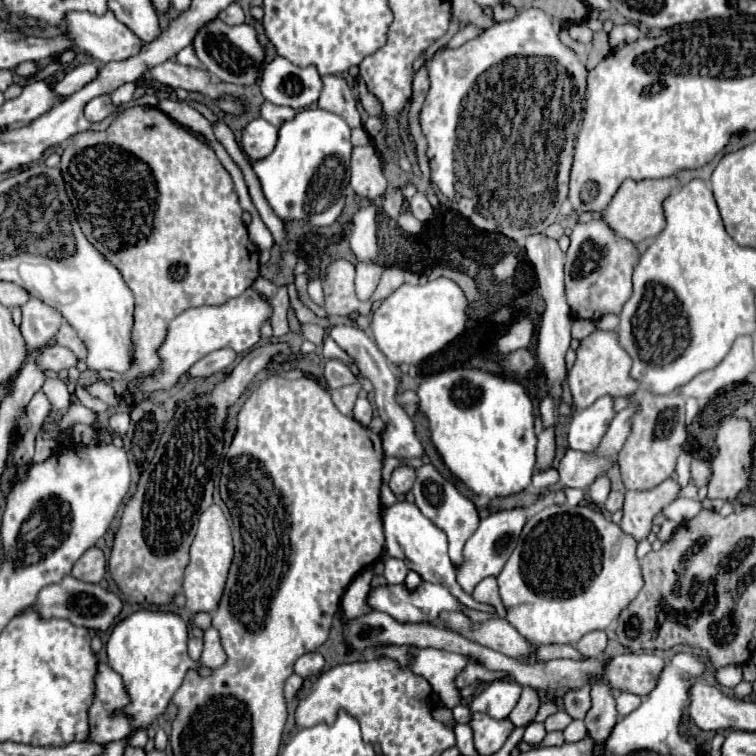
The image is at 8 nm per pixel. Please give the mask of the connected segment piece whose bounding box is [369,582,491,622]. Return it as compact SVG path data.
M421 582L421 586L415 592L409 592L405 588L405 584L399 584L399 586L379 586L379 588L371 590L369 606L373 610L381 610L381 612L389 614L397 622L435 622L437 614L441 610L461 610L473 622L485 622L485 620L491 618L489 614L483 614L483 612L477 612L477 610L467 610L465 606L461 606L457 602L455 596L451 596L449 590L443 590L443 586L435 586L435 584L429 584L429 582Z

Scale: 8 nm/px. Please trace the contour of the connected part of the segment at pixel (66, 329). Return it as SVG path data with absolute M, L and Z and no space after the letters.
M67 322L61 324L61 328L59 328L57 336L55 336L55 342L57 342L59 346L69 348L69 350L75 352L75 354L87 354L87 346L85 346L85 342L75 334L75 330L73 330Z

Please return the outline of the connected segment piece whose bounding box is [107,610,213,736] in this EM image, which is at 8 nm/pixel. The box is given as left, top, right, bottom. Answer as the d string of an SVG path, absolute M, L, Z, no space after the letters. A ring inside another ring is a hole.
M139 610L129 618L121 620L107 642L109 666L121 674L125 690L131 702L123 708L131 724L131 736L147 726L151 726L171 702L175 690L183 684L187 670L196 670L201 676L208 676L213 670L193 661L187 654L187 624L169 612Z

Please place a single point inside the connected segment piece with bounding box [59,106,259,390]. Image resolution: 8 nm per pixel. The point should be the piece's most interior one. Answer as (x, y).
(152, 197)

